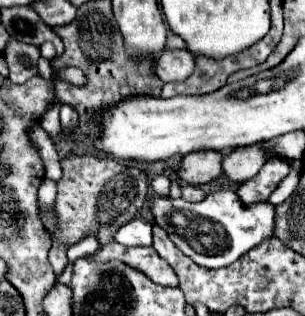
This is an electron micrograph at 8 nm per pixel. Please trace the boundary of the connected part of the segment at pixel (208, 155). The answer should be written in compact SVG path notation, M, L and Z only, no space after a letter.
M194 152L186 154L178 168L172 170L176 178L180 178L186 184L206 184L214 182L222 174L222 152Z

